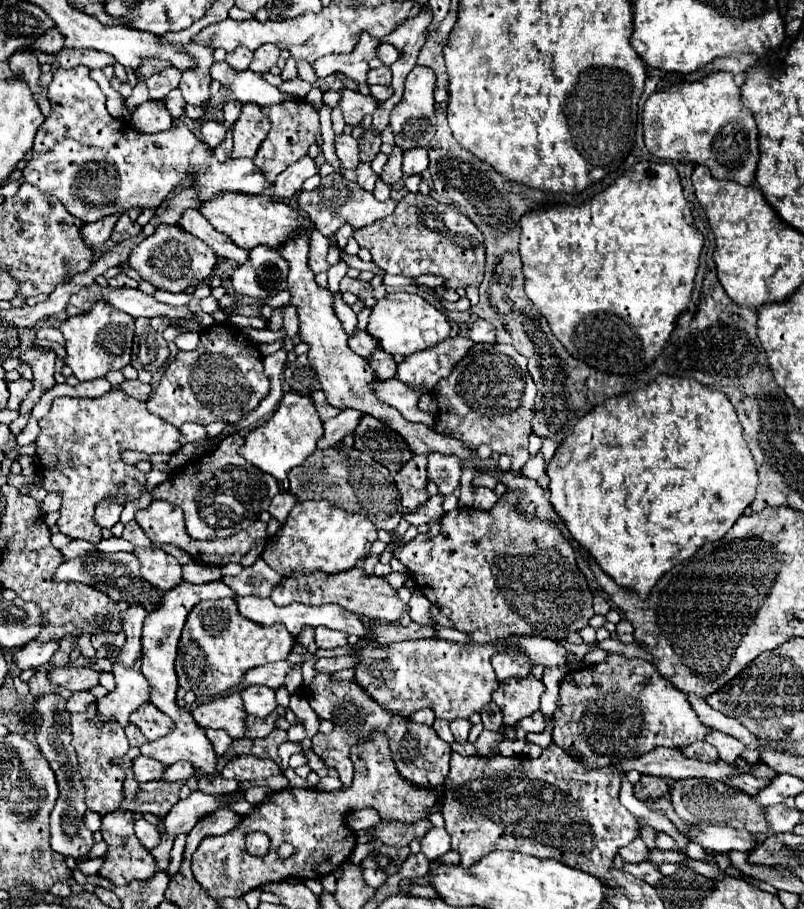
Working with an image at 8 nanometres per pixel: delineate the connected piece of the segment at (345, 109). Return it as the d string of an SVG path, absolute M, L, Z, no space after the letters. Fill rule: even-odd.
M340 89L340 103L338 107L344 113L344 121L358 125L364 115L374 113L374 109L378 107L378 101L372 95L362 95L360 91L350 91L350 89Z

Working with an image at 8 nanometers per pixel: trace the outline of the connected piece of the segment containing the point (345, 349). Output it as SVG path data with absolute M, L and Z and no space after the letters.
M296 233L294 237L290 237L284 245L280 245L278 253L284 257L284 261L290 267L288 273L288 291L292 295L292 305L298 309L298 319L300 319L300 341L304 341L306 345L310 345L308 351L308 361L310 365L316 369L318 373L318 381L322 385L322 391L326 393L326 399L330 405L346 409L358 409L362 413L374 415L382 421L386 421L386 425L390 425L394 431L398 431L406 443L410 445L410 449L416 455L426 455L430 451L438 451L438 453L450 453L460 457L462 461L472 459L476 463L476 469L484 469L484 471L492 471L496 467L494 461L486 459L486 461L476 461L474 459L474 451L466 449L464 445L458 445L458 441L450 441L448 437L438 435L432 427L424 425L424 423L408 423L398 409L378 401L372 395L372 383L378 379L374 377L374 373L370 373L370 367L366 365L366 361L362 361L360 355L356 355L350 347L348 347L348 337L346 331L342 329L334 309L332 309L332 293L322 289L316 281L314 281L314 273L308 265L308 251L310 251L310 237L306 233Z

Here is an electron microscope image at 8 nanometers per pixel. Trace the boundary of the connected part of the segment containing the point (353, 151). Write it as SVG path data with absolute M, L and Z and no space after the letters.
M340 133L336 135L334 139L334 145L336 145L336 155L338 159L342 161L342 169L354 169L358 163L360 163L360 157L358 157L358 143L352 135L346 135L346 133Z

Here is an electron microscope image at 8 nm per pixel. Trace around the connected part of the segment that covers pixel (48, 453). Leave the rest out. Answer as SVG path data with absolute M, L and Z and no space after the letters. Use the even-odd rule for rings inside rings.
M112 389L106 395L98 399L76 399L76 397L58 397L52 403L52 409L46 417L38 421L40 435L36 439L36 451L40 457L40 477L42 485L48 491L60 491L62 493L62 507L60 507L60 519L58 527L64 535L72 539L84 539L92 545L98 545L102 539L100 527L94 523L94 507L98 501L108 499L116 491L116 483L122 483L128 499L136 499L144 491L146 483L145 474L139 471L134 465L126 465L120 459L120 451L132 449L142 453L168 453L174 455L180 451L180 429L172 423L160 419L158 415L152 415L146 409L146 403L136 401L134 397L128 397L120 389Z

